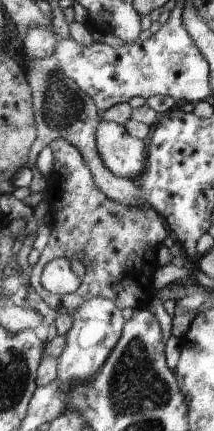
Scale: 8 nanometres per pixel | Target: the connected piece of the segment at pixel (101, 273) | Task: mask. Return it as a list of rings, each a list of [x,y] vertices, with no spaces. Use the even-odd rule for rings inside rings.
[[[64,138],[53,139],[48,147],[53,151],[53,168],[46,178],[45,200],[48,202],[48,213],[52,218],[50,237],[45,249],[40,254],[37,263],[31,267],[28,282],[35,292],[54,308],[58,314],[72,315],[85,301],[92,298],[103,297],[112,300],[120,309],[132,308],[133,310],[150,305],[152,297],[159,297],[163,302],[174,299],[174,292],[181,284],[171,283],[166,287],[153,289],[153,274],[160,266],[157,261],[157,251],[162,246],[163,239],[167,236],[167,228],[159,215],[151,207],[128,207],[121,203],[109,200],[101,189],[95,184],[93,175],[86,165],[82,154]],[[76,256],[86,267],[79,288],[74,293],[58,295],[50,293],[43,288],[40,276],[45,265],[54,258],[71,259]]]

